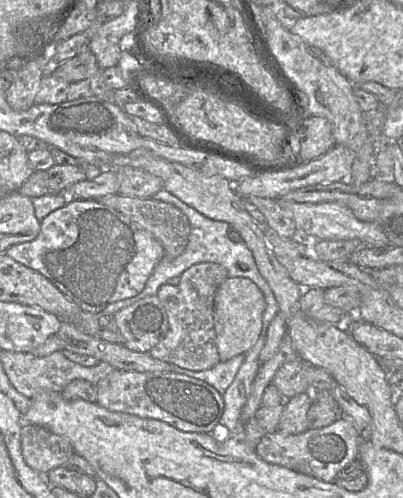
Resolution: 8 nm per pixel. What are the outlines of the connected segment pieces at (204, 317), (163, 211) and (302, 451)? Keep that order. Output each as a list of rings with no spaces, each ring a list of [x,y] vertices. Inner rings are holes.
[[[201,262],[186,269],[178,285],[163,284],[157,297],[168,318],[166,336],[150,355],[158,360],[193,371],[207,370],[220,362],[214,328],[214,300],[221,283],[228,277],[225,267],[214,262]]]
[[[119,194],[105,195],[94,200],[119,211],[149,231],[161,243],[166,257],[175,258],[184,252],[190,235],[190,223],[187,216],[173,204],[153,198],[132,198]]]
[[[341,414],[330,425],[320,429],[308,429],[296,435],[287,435],[277,430],[264,436],[255,452],[269,464],[282,466],[323,482],[334,482],[342,468],[358,459],[359,443],[360,435],[355,426]]]

